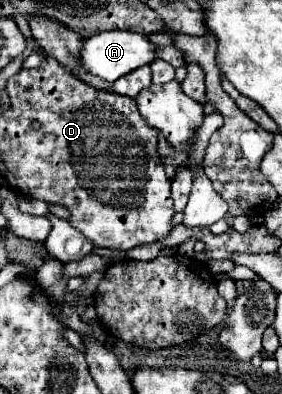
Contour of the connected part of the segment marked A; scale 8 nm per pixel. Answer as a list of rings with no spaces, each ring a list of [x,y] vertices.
[[[103,31],[97,35],[91,35],[87,39],[81,39],[79,47],[79,63],[85,73],[91,73],[95,77],[101,77],[107,83],[117,81],[121,75],[137,69],[139,65],[149,65],[153,57],[155,45],[143,35],[133,31]]]

